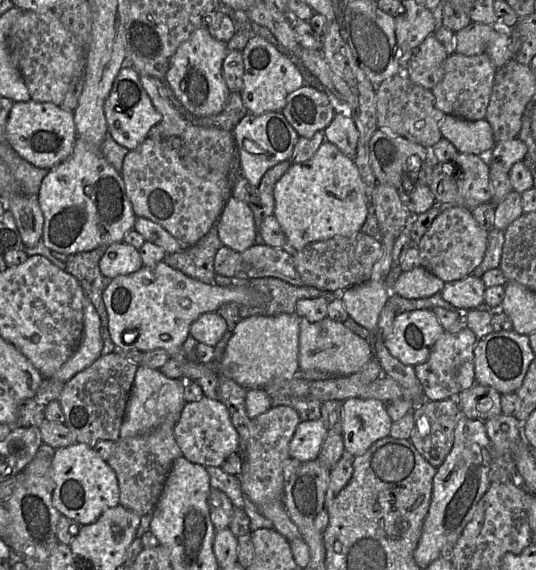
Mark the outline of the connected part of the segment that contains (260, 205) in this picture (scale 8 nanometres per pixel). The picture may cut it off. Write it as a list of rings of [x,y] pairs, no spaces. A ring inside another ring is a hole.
[[[286,160],[270,168],[262,177],[259,186],[256,188],[256,194],[248,203],[249,208],[253,212],[255,221],[256,245],[264,244],[261,235],[261,224],[266,217],[274,215],[274,186],[290,166],[291,163],[289,160]]]

